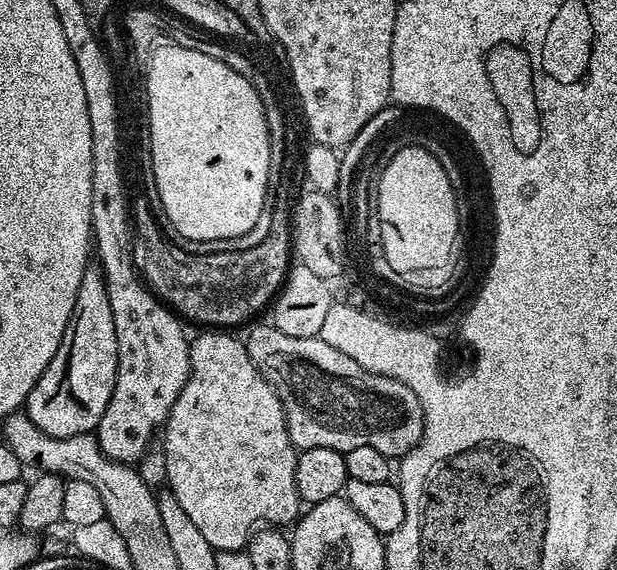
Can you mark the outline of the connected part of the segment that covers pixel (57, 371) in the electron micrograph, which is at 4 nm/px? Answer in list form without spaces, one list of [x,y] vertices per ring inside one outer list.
[[[90,265],[82,273],[82,285],[78,285],[74,313],[62,337],[62,345],[58,345],[54,361],[46,365],[42,377],[38,377],[34,389],[30,389],[26,414],[30,421],[34,421],[34,425],[38,425],[38,429],[42,429],[42,433],[46,433],[51,439],[69,439],[95,432],[96,426],[102,421],[102,413],[106,413],[106,405],[110,405],[117,369],[118,341],[114,333],[114,313],[110,309],[110,297],[106,293],[106,281],[99,266]]]

